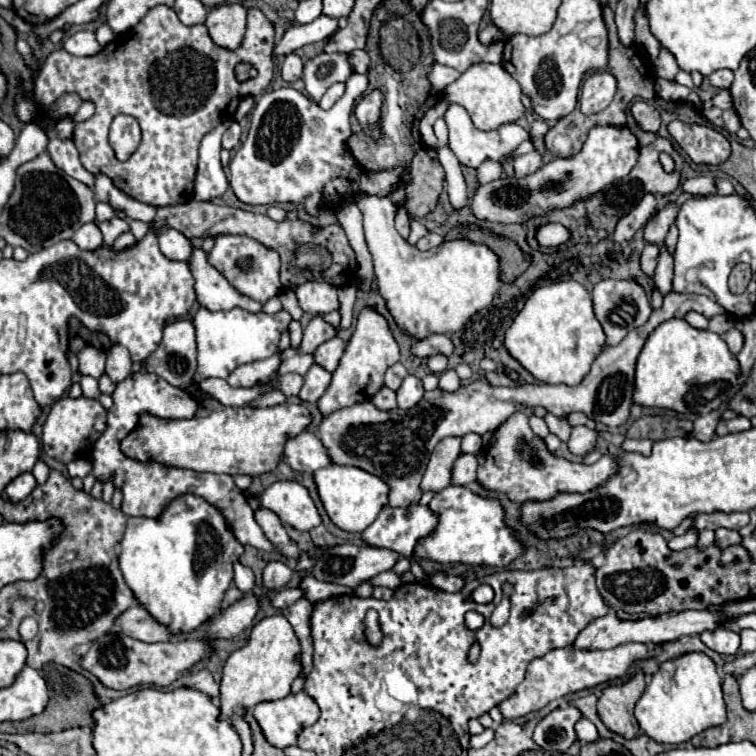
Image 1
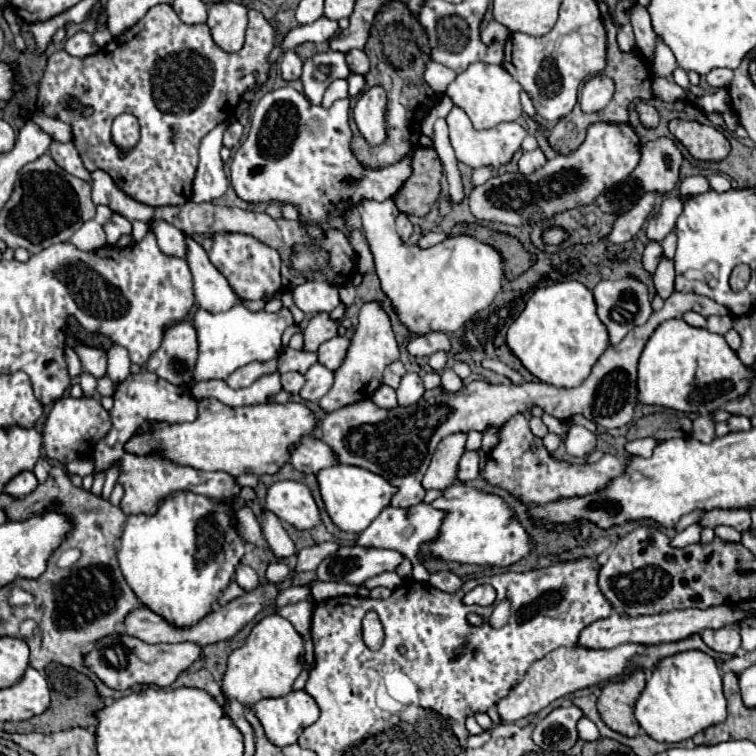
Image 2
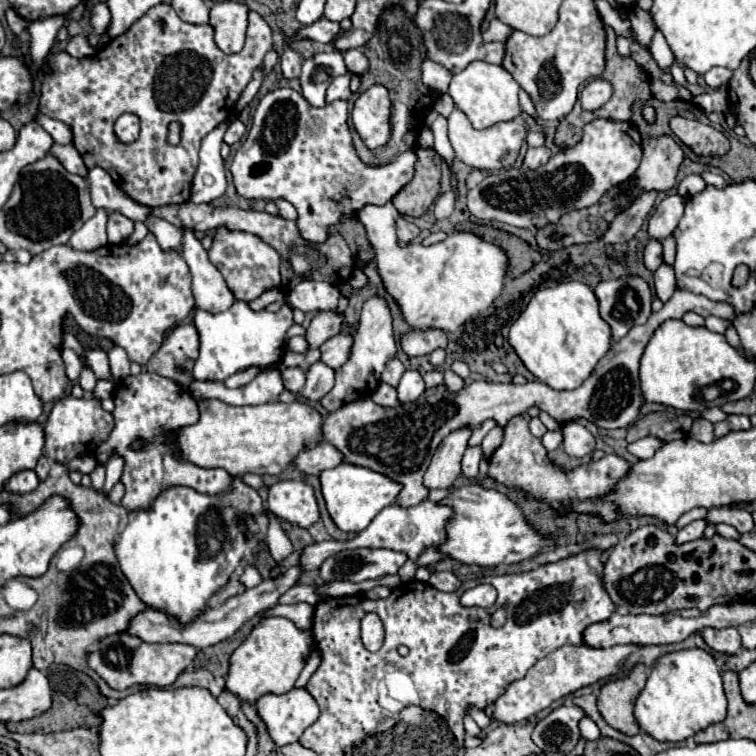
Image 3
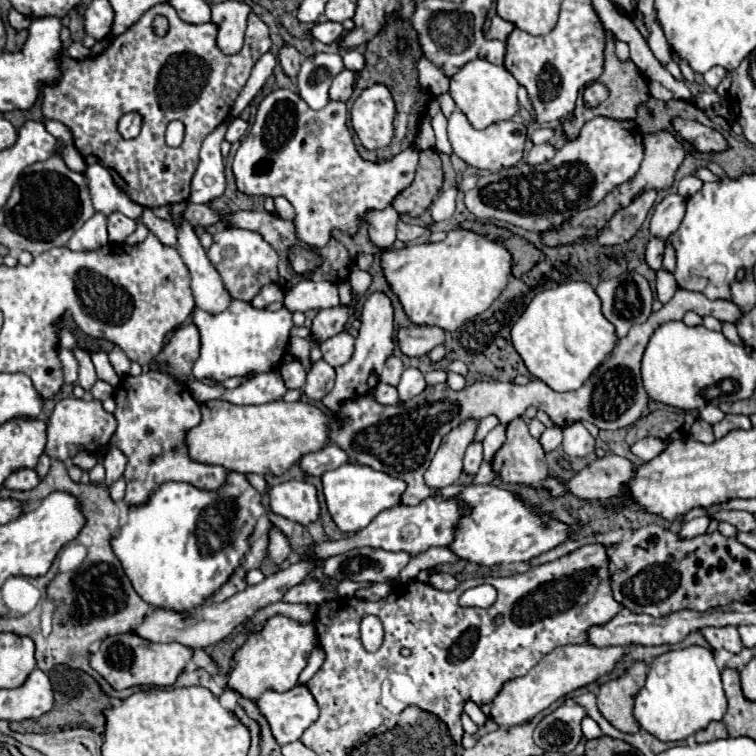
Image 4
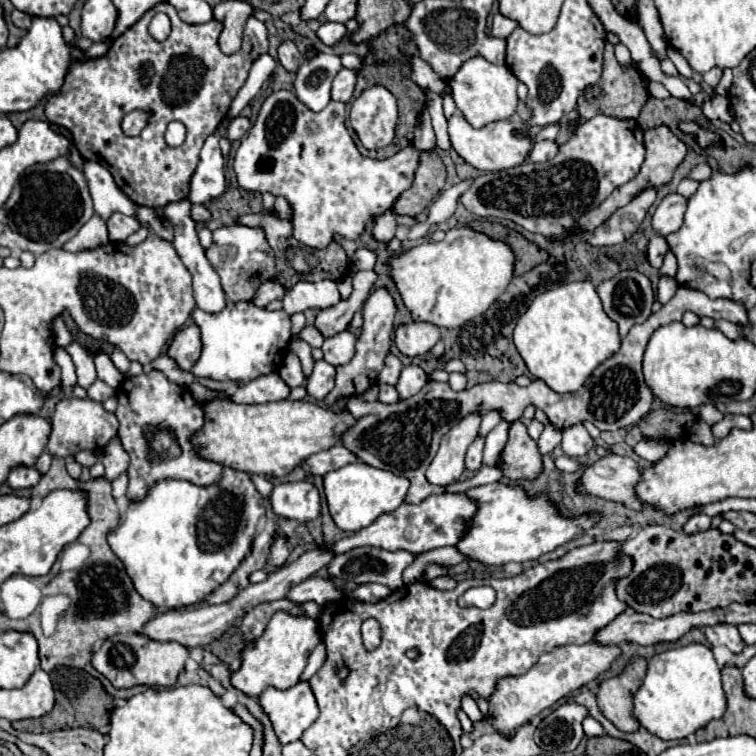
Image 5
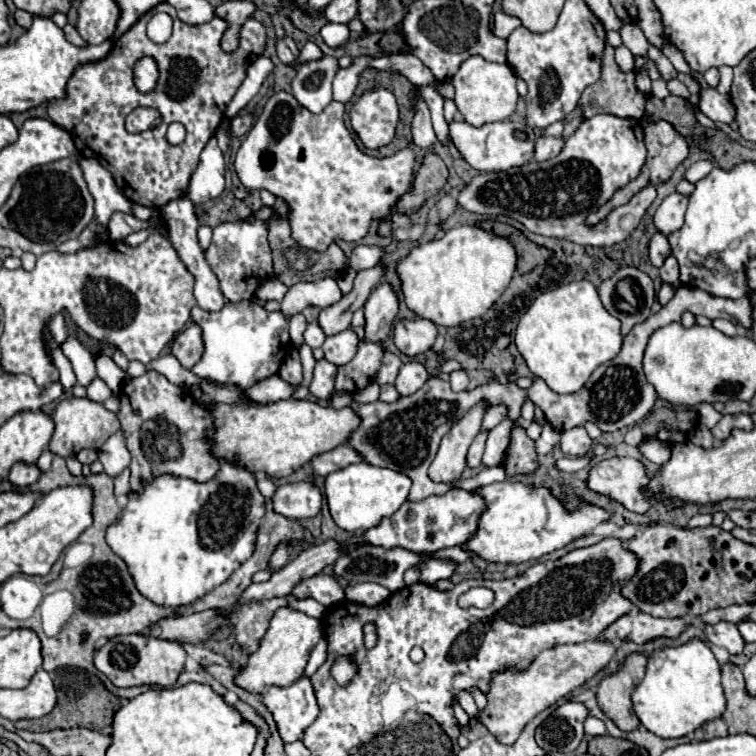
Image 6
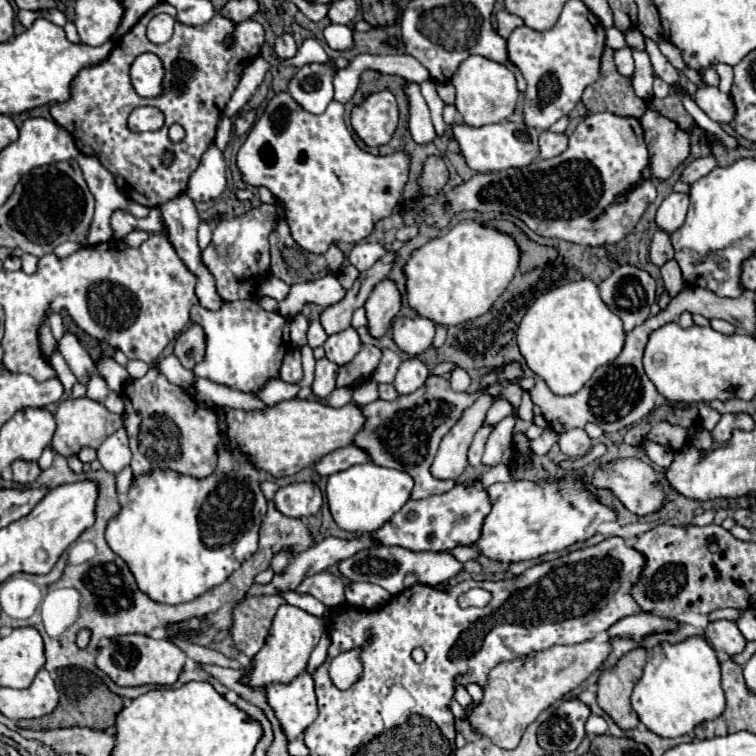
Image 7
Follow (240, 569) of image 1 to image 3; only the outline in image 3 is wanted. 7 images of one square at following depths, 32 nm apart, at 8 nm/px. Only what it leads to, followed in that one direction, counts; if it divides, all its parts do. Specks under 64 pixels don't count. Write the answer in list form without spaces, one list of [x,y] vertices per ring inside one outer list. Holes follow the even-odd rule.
[[[246,566],[244,572],[240,574],[240,580],[242,580],[242,584],[244,584],[246,588],[252,588],[252,586],[256,586],[256,584],[262,582],[262,576],[260,576],[260,572],[258,572],[256,568]]]

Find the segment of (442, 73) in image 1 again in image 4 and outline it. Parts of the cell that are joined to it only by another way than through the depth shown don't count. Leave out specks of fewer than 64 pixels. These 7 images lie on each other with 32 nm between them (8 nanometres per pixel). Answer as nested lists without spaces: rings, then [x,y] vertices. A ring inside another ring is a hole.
[[[420,58],[416,62],[416,76],[418,76],[418,82],[422,88],[428,88],[432,94],[440,96],[444,92],[448,92],[448,78],[432,64],[428,62],[426,58]]]

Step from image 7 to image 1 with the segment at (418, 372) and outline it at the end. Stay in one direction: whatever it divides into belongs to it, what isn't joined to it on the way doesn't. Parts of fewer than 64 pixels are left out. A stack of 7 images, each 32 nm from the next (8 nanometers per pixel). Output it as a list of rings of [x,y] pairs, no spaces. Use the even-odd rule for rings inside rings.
[[[408,374],[396,394],[398,394],[398,408],[412,408],[412,406],[416,406],[420,402],[422,394],[424,394],[422,380],[418,376]]]

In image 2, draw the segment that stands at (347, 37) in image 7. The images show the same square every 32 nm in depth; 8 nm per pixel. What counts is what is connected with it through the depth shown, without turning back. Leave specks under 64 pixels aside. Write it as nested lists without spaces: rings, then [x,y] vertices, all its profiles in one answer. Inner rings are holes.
[[[326,16],[318,18],[316,22],[312,24],[306,24],[306,26],[298,26],[294,30],[290,30],[286,36],[284,36],[284,42],[276,48],[278,52],[284,52],[284,50],[290,50],[298,44],[304,44],[304,42],[328,42],[330,38],[334,38],[336,34],[340,32],[338,28],[338,22],[334,20],[328,20]]]

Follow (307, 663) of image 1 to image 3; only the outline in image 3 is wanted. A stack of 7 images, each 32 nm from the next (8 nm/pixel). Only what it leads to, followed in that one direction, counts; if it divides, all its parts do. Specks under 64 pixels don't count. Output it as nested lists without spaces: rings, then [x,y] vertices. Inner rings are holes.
[[[304,602],[302,604],[276,604],[276,606],[262,612],[262,618],[266,618],[266,616],[286,616],[296,626],[308,628],[312,624],[314,608],[310,604],[304,604]]]

